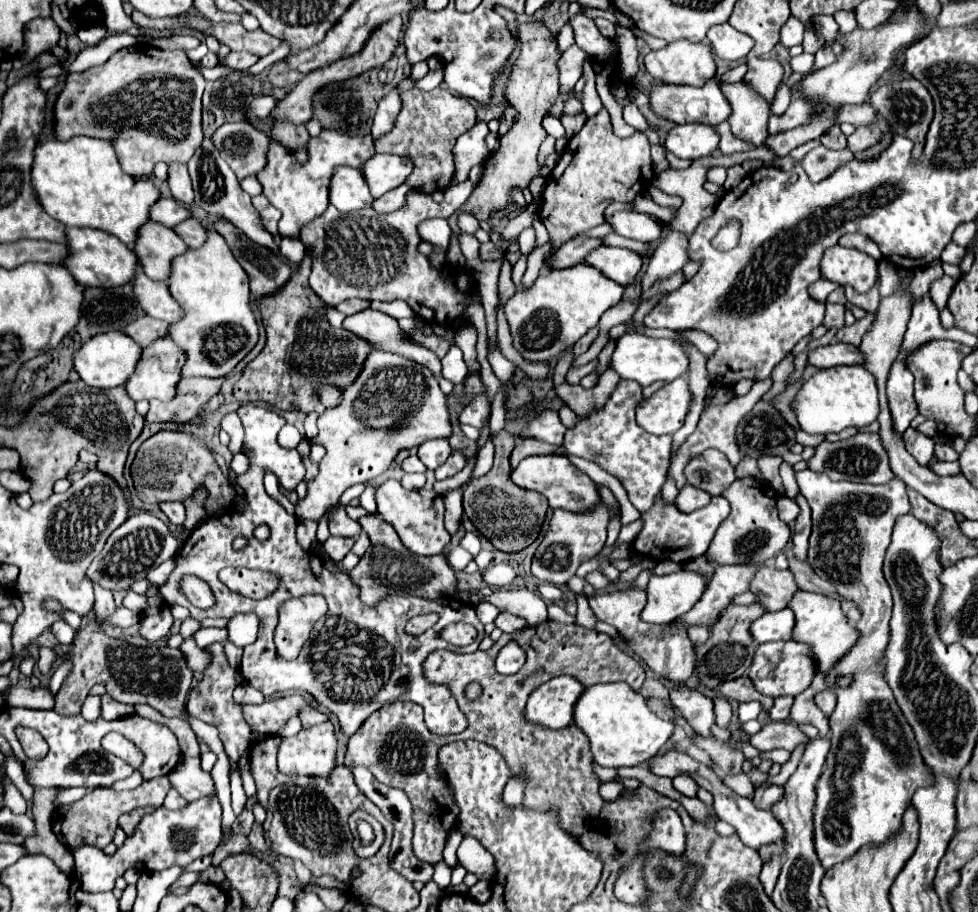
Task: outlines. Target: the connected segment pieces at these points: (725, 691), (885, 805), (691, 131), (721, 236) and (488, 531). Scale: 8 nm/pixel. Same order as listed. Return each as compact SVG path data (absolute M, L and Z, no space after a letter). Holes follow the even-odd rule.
M748 676L736 678L736 680L728 680L722 684L722 696L734 702L750 702L750 700L758 700L764 704L764 710L770 710L774 704L772 696L764 696L760 692L756 692L756 688L752 688L752 680Z
M812 470L796 472L796 482L798 482L800 494L808 500L812 508L812 520L814 520L812 536L810 536L810 552L808 552L810 566L814 566L814 572L820 578L830 580L836 586L840 596L858 602L862 610L862 620L856 624L862 636L854 644L854 648L834 666L834 670L830 670L830 678L828 678L828 684L838 694L838 706L830 716L832 748L828 752L824 772L816 784L816 804L814 804L814 844L816 844L816 854L822 866L826 868L826 864L834 866L838 862L852 858L866 844L880 846L882 842L898 834L902 830L902 816L910 806L914 792L924 786L932 786L934 774L930 772L930 768L926 768L920 756L920 748L916 744L916 736L910 724L906 722L904 714L900 712L890 686L884 680L884 662L882 662L884 650L890 638L888 622L892 614L892 596L882 574L882 562L884 562L886 548L890 544L890 534L896 518L910 512L906 484L898 478L890 480L884 486L834 482L822 472L812 472ZM838 674L852 674L854 682L848 688L838 688L834 686L834 678Z
M682 124L668 132L664 148L678 158L696 160L714 154L720 146L720 134L712 126L704 124Z
M728 220L724 228L718 230L718 234L712 238L712 246L718 250L732 250L740 240L740 222Z
M500 430L492 434L492 444L494 444L494 466L490 468L490 472L462 486L464 514L472 518L474 526L494 544L496 550L518 552L530 546L538 538L544 518L546 518L548 504L542 494L518 488L510 480L510 460L508 458L516 444L516 438L510 432Z

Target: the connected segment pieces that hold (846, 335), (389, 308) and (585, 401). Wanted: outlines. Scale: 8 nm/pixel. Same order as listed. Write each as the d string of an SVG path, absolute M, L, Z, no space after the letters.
M866 316L866 318L862 318L862 320L856 320L852 326L840 328L838 334L836 334L836 340L838 340L838 342L844 342L844 344L858 346L860 340L862 340L862 336L864 336L864 332L866 332L866 330L870 328L870 324L872 324L872 318L874 318L874 316Z
M403 300L392 302L372 301L370 308L381 311L397 320L415 316L413 310Z
M608 368L608 372L604 372L596 384L596 388L586 390L582 386L572 386L568 382L562 382L560 386L554 386L556 396L560 396L578 416L586 416L592 408L604 404L610 396L610 392L616 388L620 376L616 376L616 372L612 372L612 368Z

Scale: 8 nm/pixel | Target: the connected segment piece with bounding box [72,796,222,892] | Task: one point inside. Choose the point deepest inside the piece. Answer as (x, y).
(165, 838)

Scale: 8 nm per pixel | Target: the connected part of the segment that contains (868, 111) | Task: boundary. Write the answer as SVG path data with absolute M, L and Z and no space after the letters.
M862 104L862 106L846 106L840 116L838 122L850 122L852 126L860 128L860 126L868 126L873 124L876 118L876 112L870 104Z

